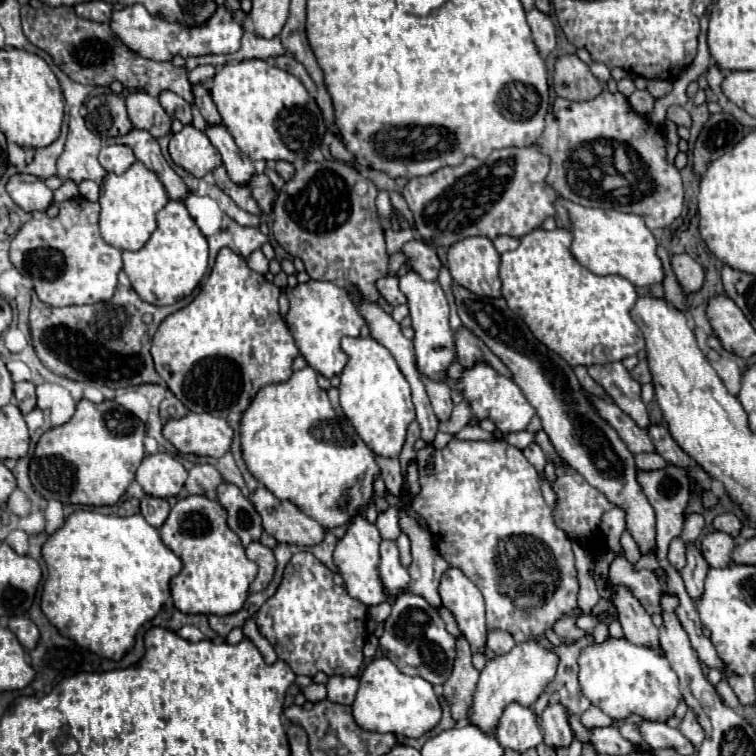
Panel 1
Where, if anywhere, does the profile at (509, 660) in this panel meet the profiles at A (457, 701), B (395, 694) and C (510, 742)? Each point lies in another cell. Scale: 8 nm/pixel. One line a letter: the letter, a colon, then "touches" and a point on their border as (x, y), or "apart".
A: touches (473, 695)
B: apart
C: touches (505, 708)

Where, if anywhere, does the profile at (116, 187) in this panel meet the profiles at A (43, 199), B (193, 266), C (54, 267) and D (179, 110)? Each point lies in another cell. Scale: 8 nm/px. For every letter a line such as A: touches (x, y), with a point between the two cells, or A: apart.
A: apart
B: touches (151, 233)
C: touches (99, 230)
D: apart

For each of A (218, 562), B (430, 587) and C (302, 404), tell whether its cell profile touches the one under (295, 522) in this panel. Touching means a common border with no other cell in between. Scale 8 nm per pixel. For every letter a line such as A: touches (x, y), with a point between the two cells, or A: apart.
A: apart
B: apart
C: touches (296, 505)

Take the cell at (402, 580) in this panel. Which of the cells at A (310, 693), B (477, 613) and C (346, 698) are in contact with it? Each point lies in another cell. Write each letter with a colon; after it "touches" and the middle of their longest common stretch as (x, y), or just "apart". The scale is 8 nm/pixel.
A: apart
B: apart
C: apart

